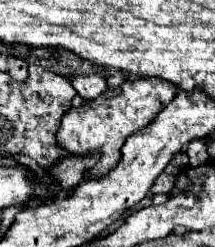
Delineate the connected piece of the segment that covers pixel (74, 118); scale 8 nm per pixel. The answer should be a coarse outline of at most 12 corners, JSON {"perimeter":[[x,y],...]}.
{"perimeter":[[125,79],[71,107],[57,131],[69,153],[99,149],[107,175],[129,135],[173,101],[175,85]]}

